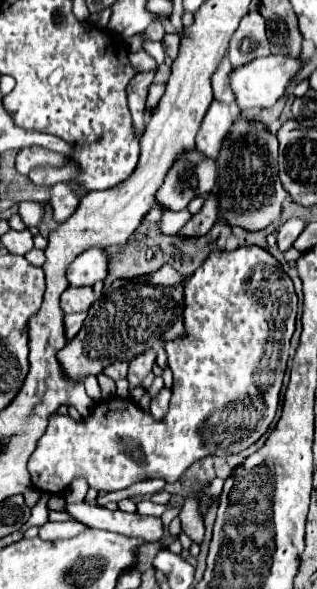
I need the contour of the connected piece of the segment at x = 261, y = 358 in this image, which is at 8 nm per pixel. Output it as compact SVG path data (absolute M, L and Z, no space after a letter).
M241 246L237 250L213 250L209 254L209 258L193 272L193 276L189 276L183 282L183 322L185 322L185 334L179 340L171 340L165 344L167 356L169 356L169 368L173 370L173 396L171 396L171 404L169 404L169 412L163 420L155 420L149 412L143 412L137 404L128 398L111 398L109 402L103 400L99 402L91 414L83 420L83 422L75 422L71 416L61 416L61 414L53 414L49 418L47 430L45 434L39 438L35 452L31 454L29 462L27 462L27 470L31 474L31 482L37 490L41 492L51 492L51 494L61 494L65 492L65 488L77 478L83 476L87 478L89 486L95 490L105 490L105 492L113 492L113 490L123 490L129 488L135 482L147 480L147 478L163 478L165 482L175 482L195 460L201 460L205 456L227 456L227 454L237 454L245 448L249 448L251 444L255 444L269 428L269 424L275 418L277 406L279 406L279 392L281 392L281 384L283 384L283 374L287 368L287 358L289 358L289 340L295 332L295 318L297 318L297 294L293 288L291 278L285 274L283 266L261 246Z

